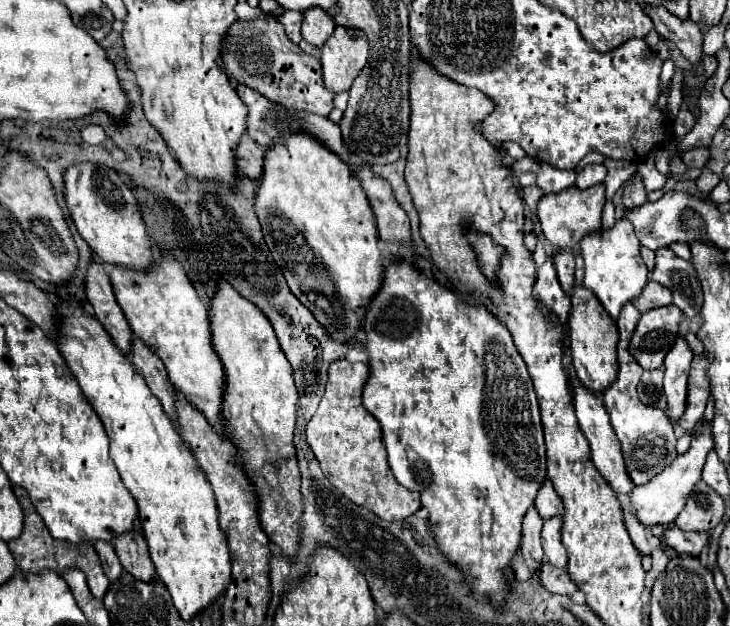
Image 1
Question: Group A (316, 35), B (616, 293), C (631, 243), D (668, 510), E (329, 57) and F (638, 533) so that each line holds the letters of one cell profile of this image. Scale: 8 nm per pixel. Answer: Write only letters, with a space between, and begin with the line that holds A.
A
B C
D
E
F

